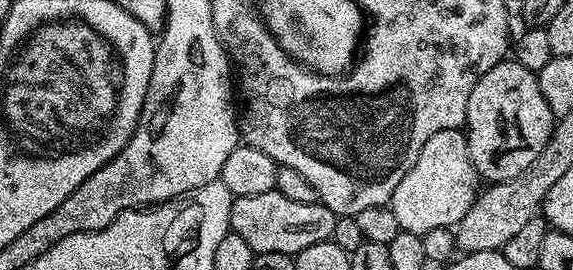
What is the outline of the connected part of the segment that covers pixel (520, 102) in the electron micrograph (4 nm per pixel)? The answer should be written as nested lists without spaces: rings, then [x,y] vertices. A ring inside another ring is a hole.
[[[516,59],[500,60],[491,70],[487,70],[487,74],[483,74],[483,78],[479,78],[479,82],[475,82],[475,90],[471,90],[471,98],[467,102],[465,128],[469,137],[469,153],[477,167],[478,177],[485,182],[496,182],[523,174],[523,170],[527,170],[527,166],[543,154],[543,146],[547,146],[554,123],[553,111],[539,90],[536,72],[527,70]]]

